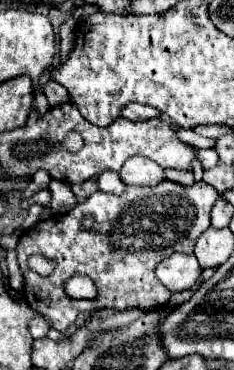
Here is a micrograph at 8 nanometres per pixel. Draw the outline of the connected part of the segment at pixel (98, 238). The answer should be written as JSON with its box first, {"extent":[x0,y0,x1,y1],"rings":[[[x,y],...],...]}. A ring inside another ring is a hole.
{"extent":[18,181,218,333],"rings":[[[172,181],[160,183],[160,187],[132,187],[128,185],[124,195],[112,195],[98,191],[84,203],[78,203],[68,215],[56,215],[38,221],[32,229],[24,231],[18,241],[18,263],[24,277],[26,303],[46,317],[60,333],[68,329],[78,313],[92,313],[96,309],[126,311],[138,307],[150,311],[162,307],[170,299],[170,291],[156,279],[156,265],[172,253],[192,253],[196,239],[210,227],[210,209],[218,193],[208,183],[196,183],[182,187]],[[92,213],[96,223],[92,231],[80,229],[80,219]],[[32,253],[38,253],[56,263],[48,277],[42,277],[26,267]],[[74,275],[88,275],[98,289],[96,299],[70,299],[64,293],[64,281]]]}

